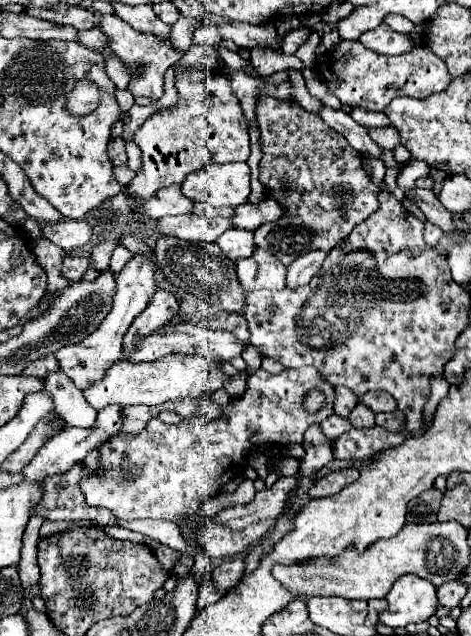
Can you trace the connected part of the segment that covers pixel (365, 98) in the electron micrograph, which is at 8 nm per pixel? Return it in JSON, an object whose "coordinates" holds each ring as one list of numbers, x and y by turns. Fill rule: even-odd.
{"coordinates":[[344,40,340,46,326,52,318,60,318,72,328,82,328,90,334,92,342,104,360,106,376,112,384,110,398,96,422,100,430,94,446,90,446,86,450,84,446,64,426,46,420,46,402,56,382,56,364,48,360,42]]}

